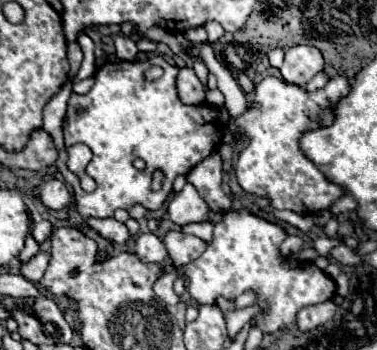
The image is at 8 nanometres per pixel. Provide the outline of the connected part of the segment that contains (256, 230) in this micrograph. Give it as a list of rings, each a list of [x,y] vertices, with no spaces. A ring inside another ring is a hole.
[[[246,210],[224,212],[224,220],[214,226],[214,240],[206,246],[206,252],[180,270],[188,280],[190,296],[198,304],[214,304],[218,296],[234,300],[242,292],[254,290],[260,308],[270,308],[268,314],[256,314],[256,326],[264,334],[274,334],[284,326],[296,326],[296,312],[302,306],[330,300],[336,294],[336,284],[328,274],[310,264],[290,268],[278,254],[284,238],[286,232],[280,226]]]

